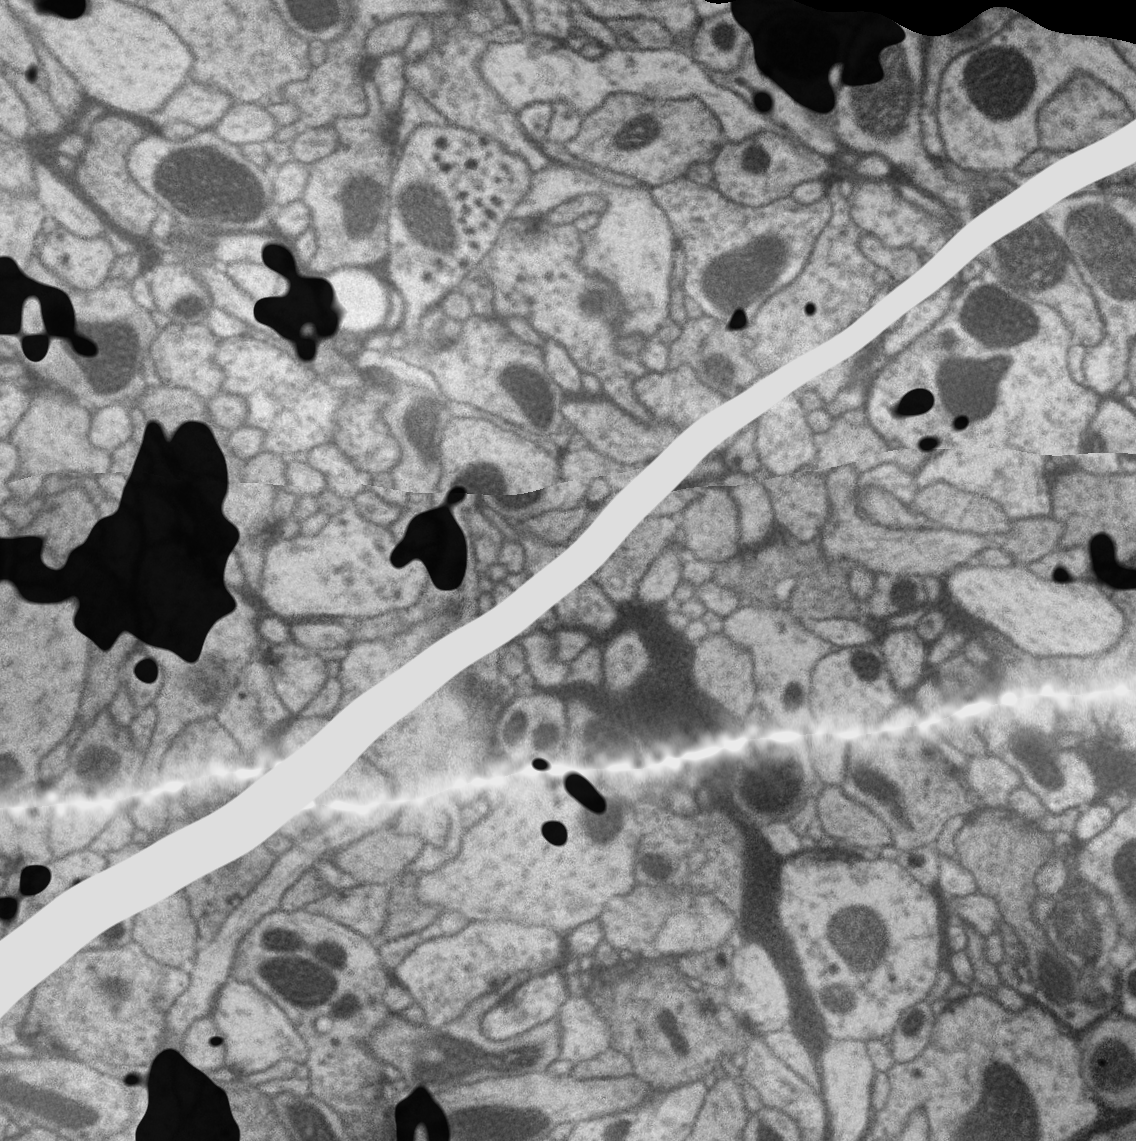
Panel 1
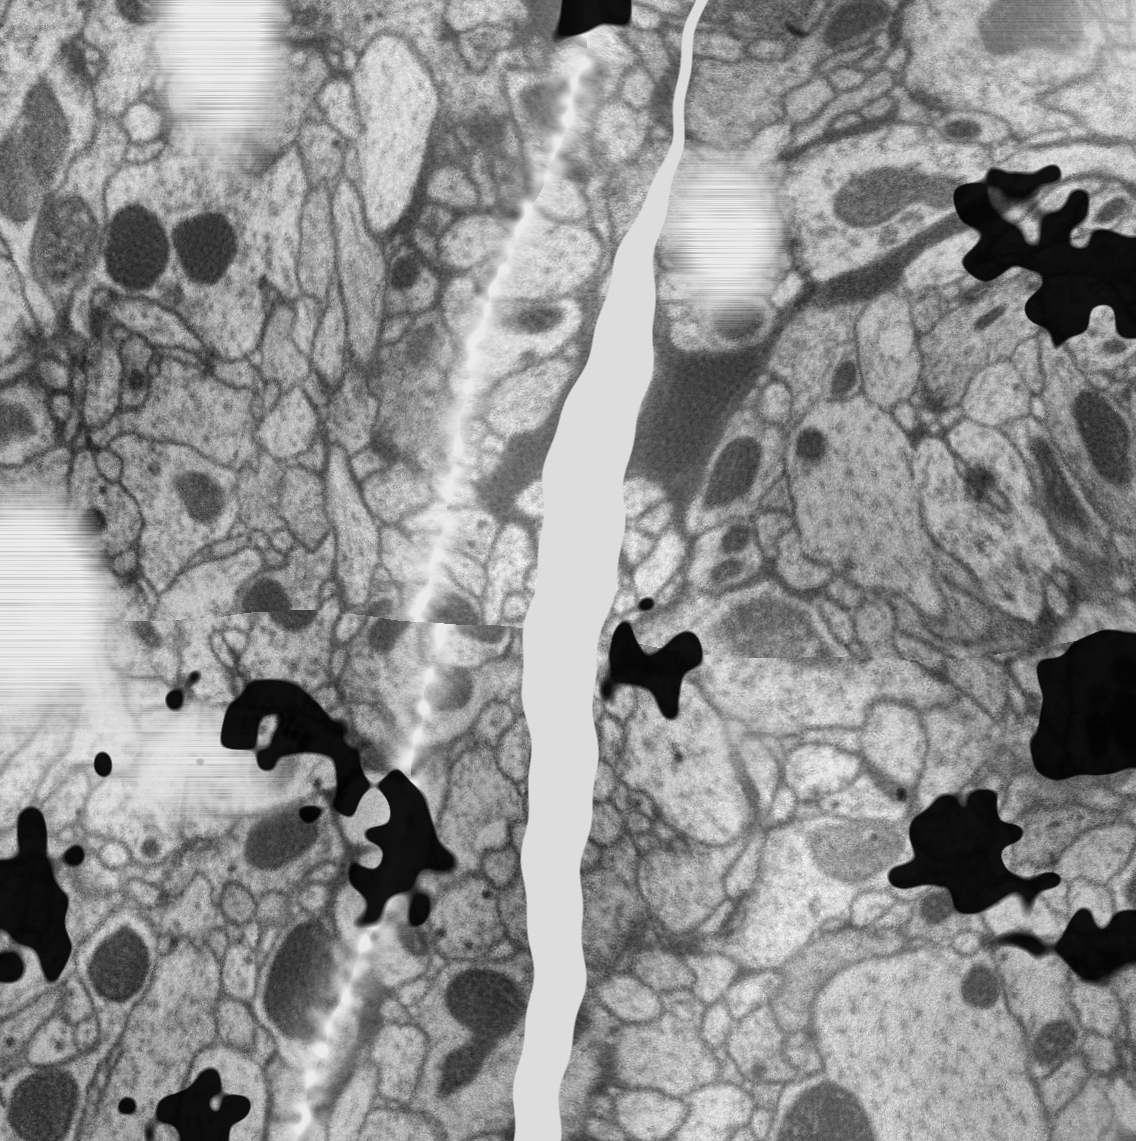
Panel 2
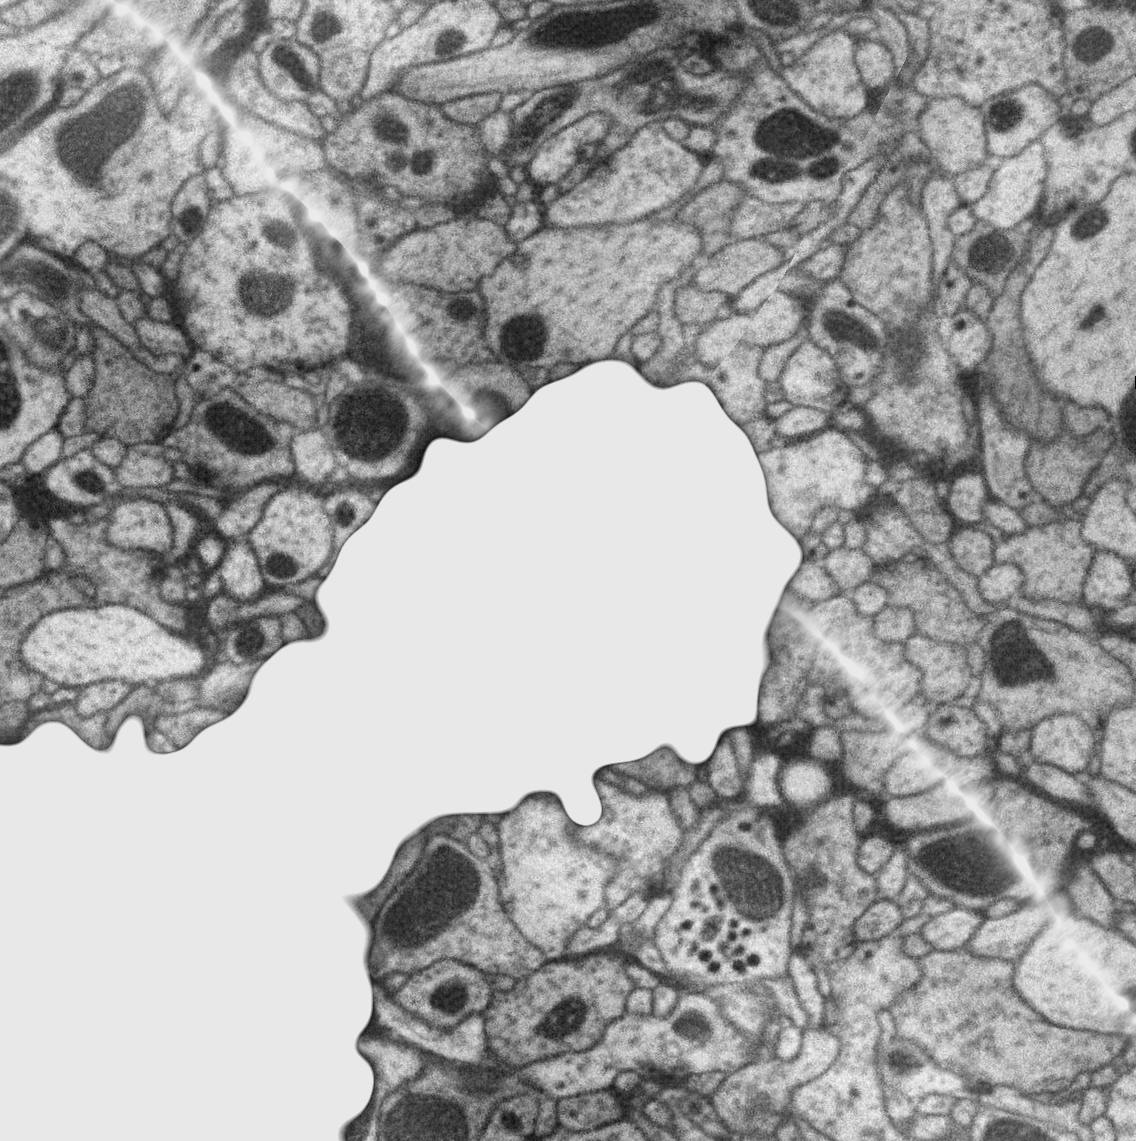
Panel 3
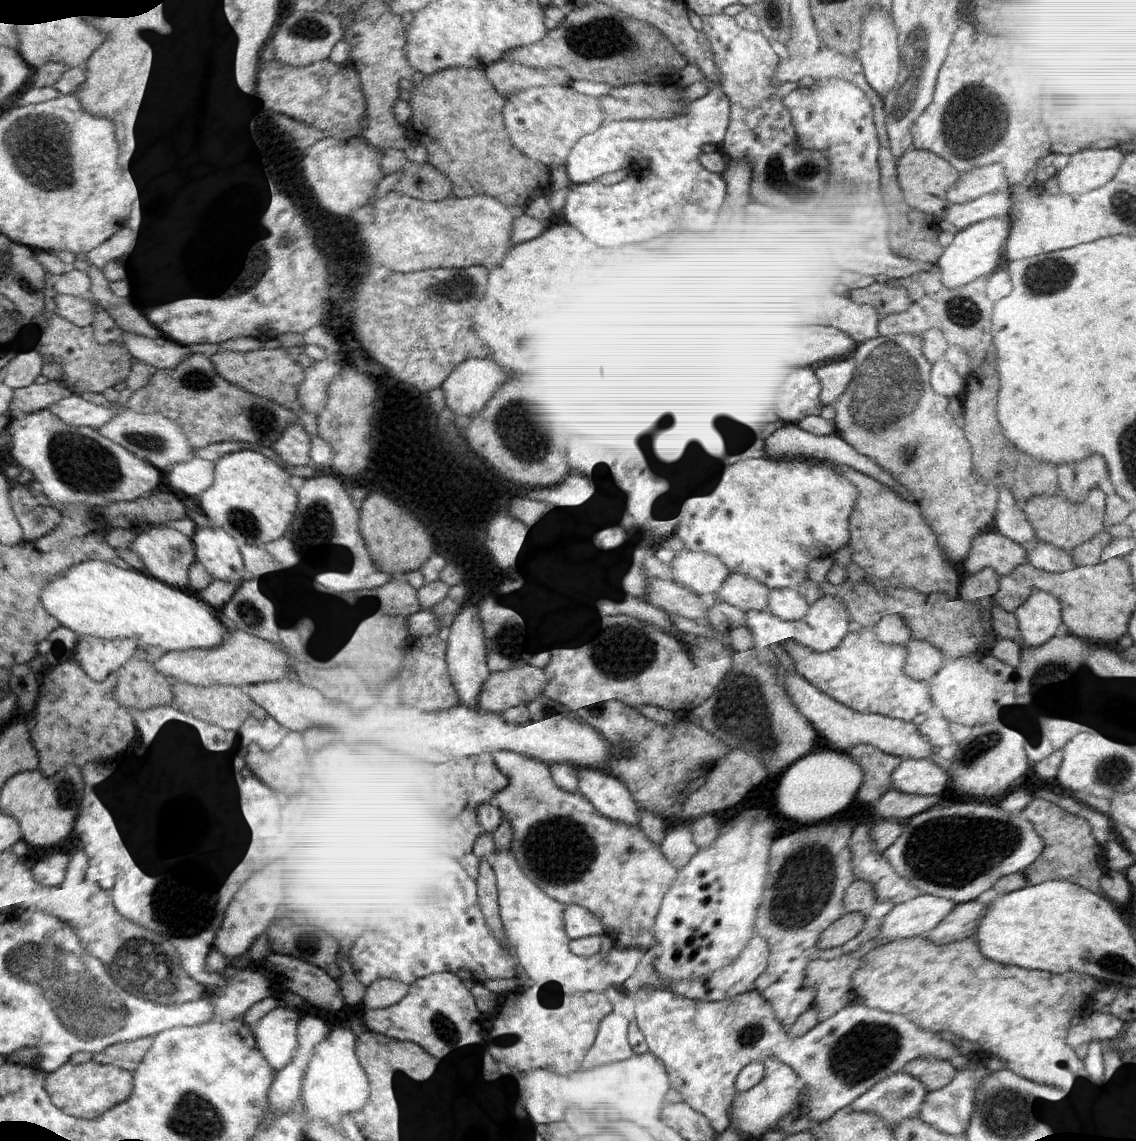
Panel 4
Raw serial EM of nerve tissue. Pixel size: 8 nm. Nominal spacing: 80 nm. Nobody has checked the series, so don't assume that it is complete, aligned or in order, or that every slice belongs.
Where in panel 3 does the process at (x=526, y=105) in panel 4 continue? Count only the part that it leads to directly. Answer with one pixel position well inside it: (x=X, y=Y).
(x=497, y=128)

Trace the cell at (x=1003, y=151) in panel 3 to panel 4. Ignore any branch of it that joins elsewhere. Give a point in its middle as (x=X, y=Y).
(x=976, y=183)

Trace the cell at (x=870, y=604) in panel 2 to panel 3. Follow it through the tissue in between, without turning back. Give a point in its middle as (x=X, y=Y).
(x=694, y=306)

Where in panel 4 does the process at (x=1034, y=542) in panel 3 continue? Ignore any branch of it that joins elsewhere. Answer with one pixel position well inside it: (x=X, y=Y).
(x=1096, y=600)

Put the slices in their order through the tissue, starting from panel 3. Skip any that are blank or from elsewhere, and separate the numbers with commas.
3, 1, 2, 4

